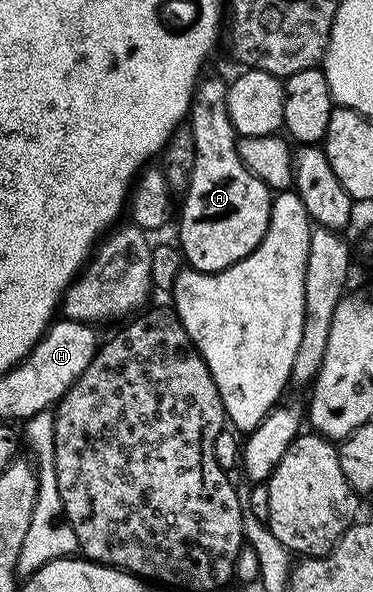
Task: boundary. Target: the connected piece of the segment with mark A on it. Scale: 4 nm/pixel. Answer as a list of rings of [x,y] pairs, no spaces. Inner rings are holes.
[[[203,77],[190,101],[188,115],[196,144],[196,164],[190,185],[184,191],[178,242],[186,257],[185,265],[205,274],[219,274],[241,258],[247,258],[264,240],[270,223],[272,191],[240,160],[239,135],[230,122],[227,89],[227,79]]]

